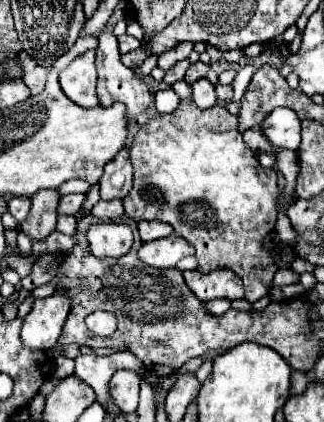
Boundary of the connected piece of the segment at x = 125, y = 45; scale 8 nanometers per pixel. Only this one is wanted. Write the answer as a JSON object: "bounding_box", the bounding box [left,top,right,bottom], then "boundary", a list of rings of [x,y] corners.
{"bounding_box":[117,33,141,53],"boundary":[[[127,33],[121,35],[121,37],[117,37],[117,39],[119,39],[119,51],[121,53],[129,53],[129,51],[141,47],[141,41],[135,39],[135,37],[131,37],[131,35],[127,35]]]}

